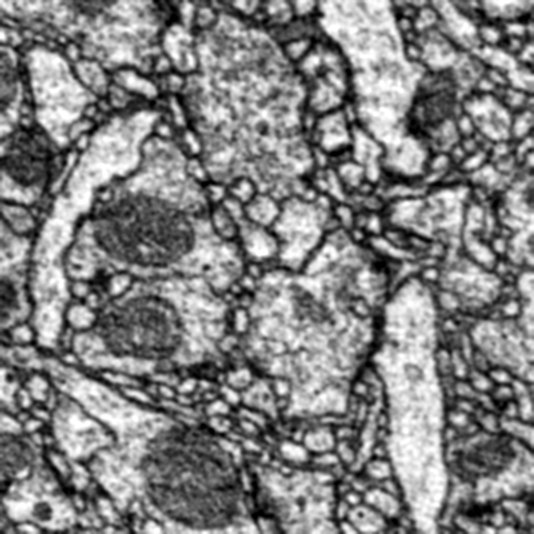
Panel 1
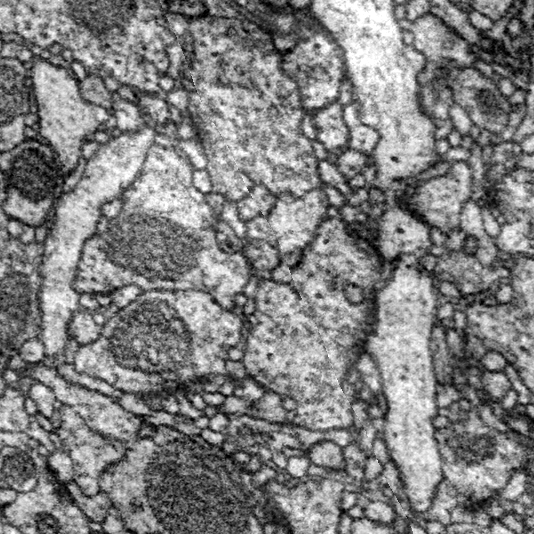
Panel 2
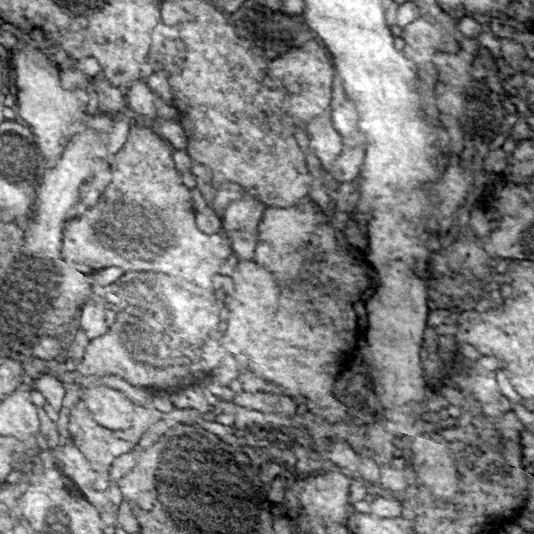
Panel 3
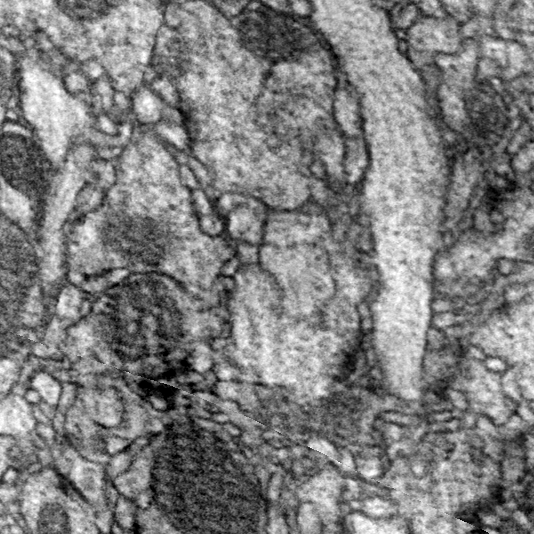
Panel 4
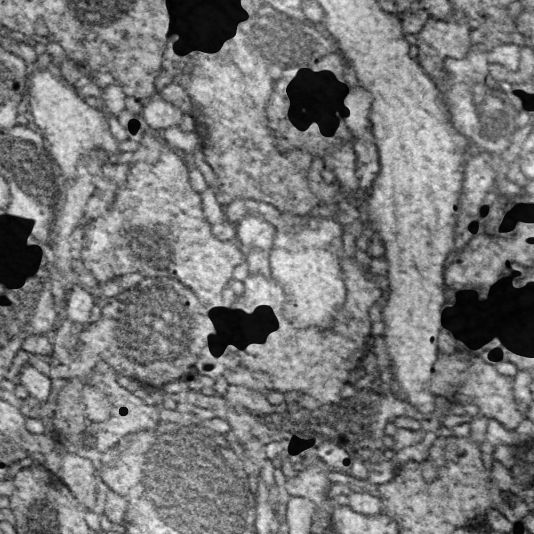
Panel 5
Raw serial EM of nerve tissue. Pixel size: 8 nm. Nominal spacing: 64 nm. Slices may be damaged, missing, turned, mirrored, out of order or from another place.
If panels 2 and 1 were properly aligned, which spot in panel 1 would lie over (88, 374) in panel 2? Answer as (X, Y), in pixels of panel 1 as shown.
(83, 362)

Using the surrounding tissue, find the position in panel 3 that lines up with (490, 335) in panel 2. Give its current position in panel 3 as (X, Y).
(481, 340)

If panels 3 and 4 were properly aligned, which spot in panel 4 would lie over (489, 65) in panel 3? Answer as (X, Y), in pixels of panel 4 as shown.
(492, 67)

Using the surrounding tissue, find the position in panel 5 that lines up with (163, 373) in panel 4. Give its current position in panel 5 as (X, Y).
(174, 378)

